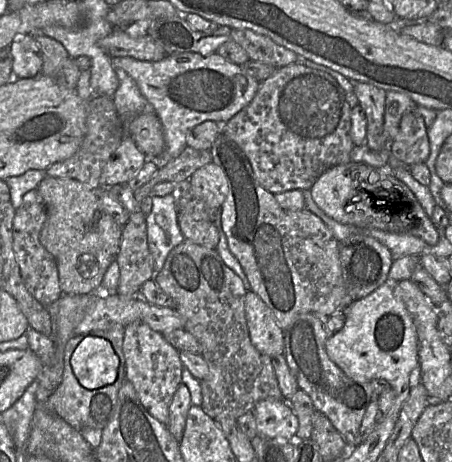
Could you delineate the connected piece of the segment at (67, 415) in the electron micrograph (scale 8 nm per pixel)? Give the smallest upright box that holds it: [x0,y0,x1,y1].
[45,325,126,431]

